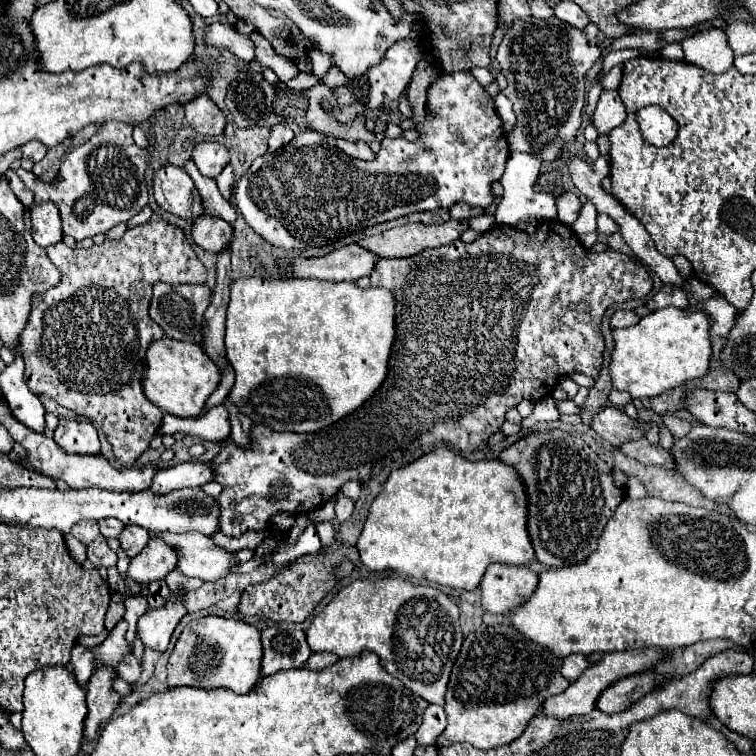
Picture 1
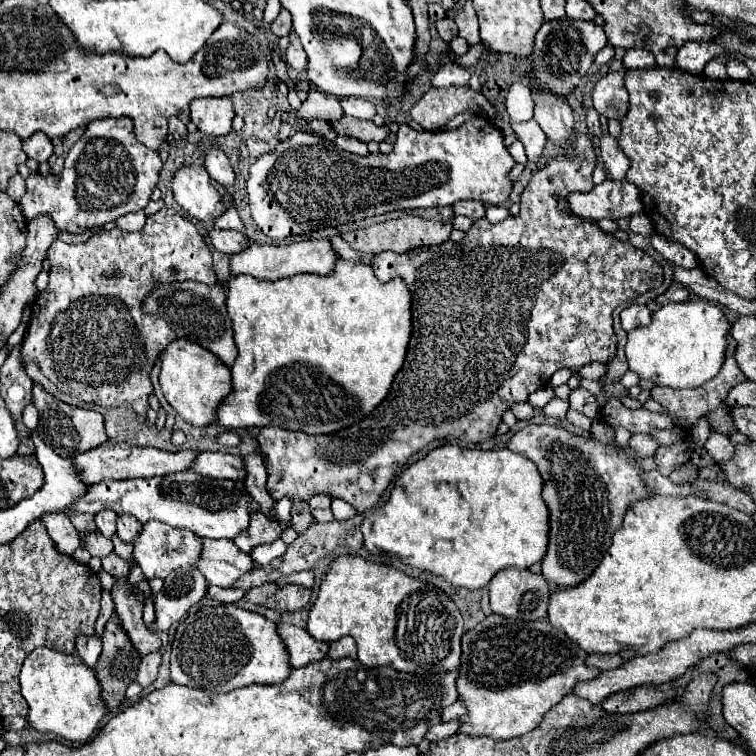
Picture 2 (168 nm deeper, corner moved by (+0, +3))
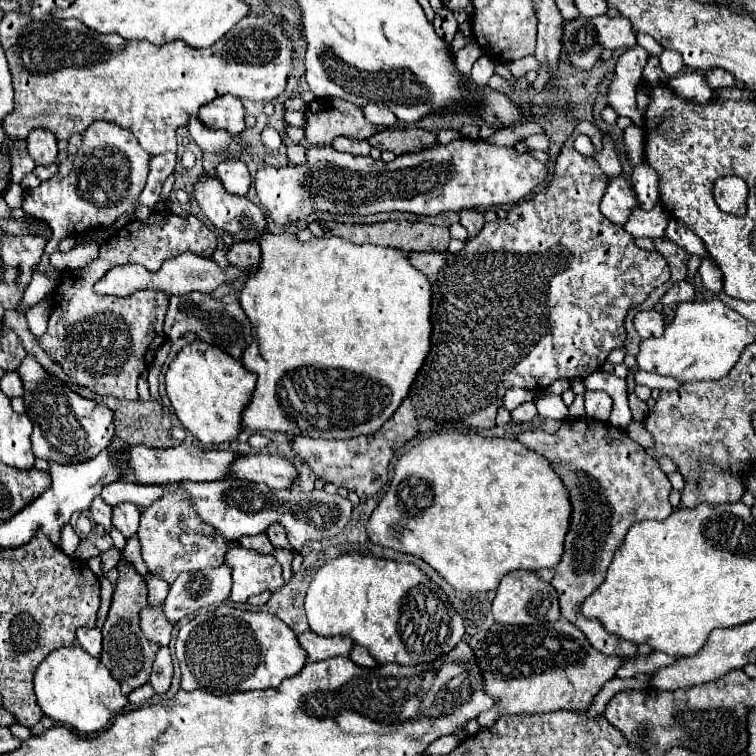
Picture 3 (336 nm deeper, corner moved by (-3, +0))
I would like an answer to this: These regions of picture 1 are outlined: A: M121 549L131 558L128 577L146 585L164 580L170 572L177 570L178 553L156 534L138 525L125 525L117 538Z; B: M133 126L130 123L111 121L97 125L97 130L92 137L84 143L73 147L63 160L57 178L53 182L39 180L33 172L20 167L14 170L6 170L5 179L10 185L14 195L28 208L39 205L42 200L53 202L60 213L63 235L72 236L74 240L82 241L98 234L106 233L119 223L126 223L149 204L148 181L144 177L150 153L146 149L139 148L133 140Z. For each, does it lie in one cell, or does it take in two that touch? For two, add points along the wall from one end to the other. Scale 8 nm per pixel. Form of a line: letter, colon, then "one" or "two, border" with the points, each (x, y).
A: two, border (152, 534), (143, 547), (131, 558)
B: two, border (15, 171), (21, 181), (32, 192), (33, 204)

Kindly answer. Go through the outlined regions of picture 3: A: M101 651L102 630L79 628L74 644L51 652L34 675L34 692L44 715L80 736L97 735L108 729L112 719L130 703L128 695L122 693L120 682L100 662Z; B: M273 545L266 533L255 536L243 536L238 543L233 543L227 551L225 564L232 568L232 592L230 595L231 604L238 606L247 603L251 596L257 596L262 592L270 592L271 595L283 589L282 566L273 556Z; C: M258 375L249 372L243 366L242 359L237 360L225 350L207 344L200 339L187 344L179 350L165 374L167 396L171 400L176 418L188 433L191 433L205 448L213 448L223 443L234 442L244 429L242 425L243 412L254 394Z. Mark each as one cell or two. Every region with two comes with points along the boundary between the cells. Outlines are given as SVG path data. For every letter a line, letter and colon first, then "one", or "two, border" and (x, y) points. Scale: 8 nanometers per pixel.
A: two, border (74, 642), (87, 651), (99, 658)
B: two, border (237, 544), (249, 547), (260, 553), (271, 554)
C: one

